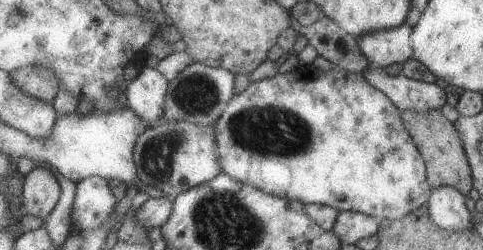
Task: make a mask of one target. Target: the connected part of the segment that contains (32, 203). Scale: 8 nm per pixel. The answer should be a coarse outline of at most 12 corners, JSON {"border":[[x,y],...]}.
{"border":[[35,165],[24,180],[24,213],[46,219],[62,187]]}

